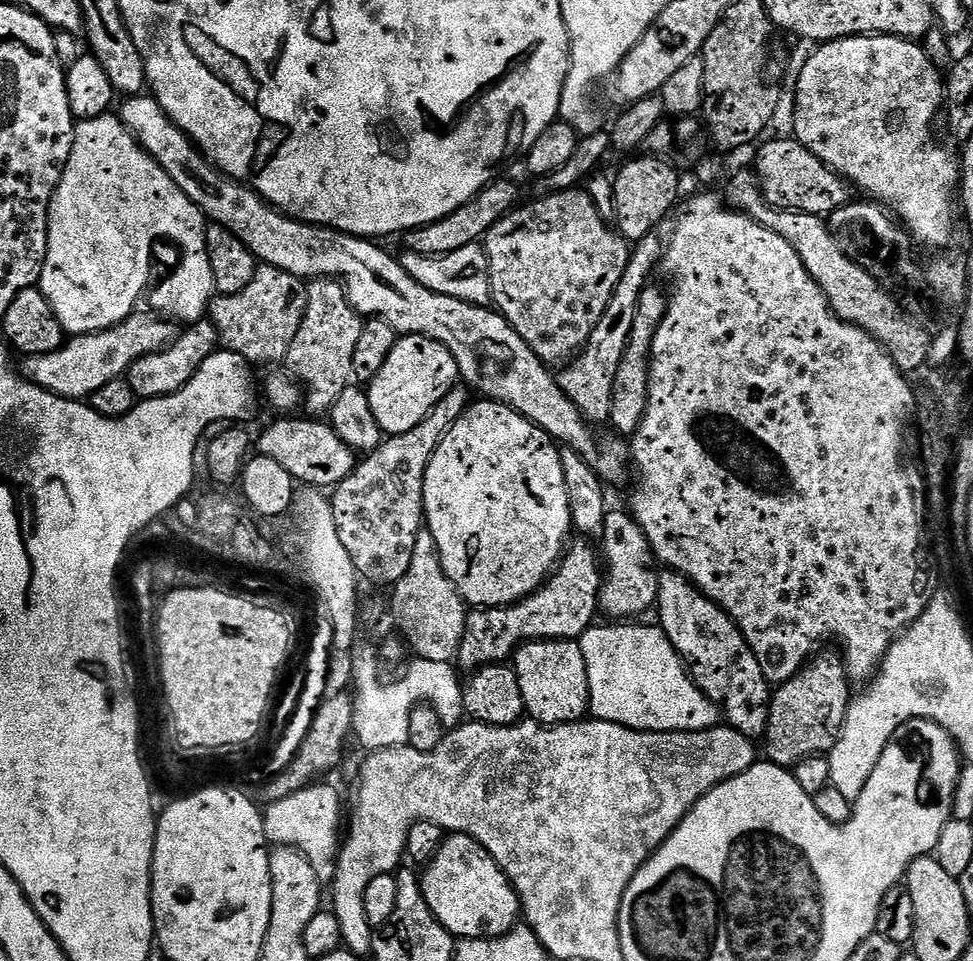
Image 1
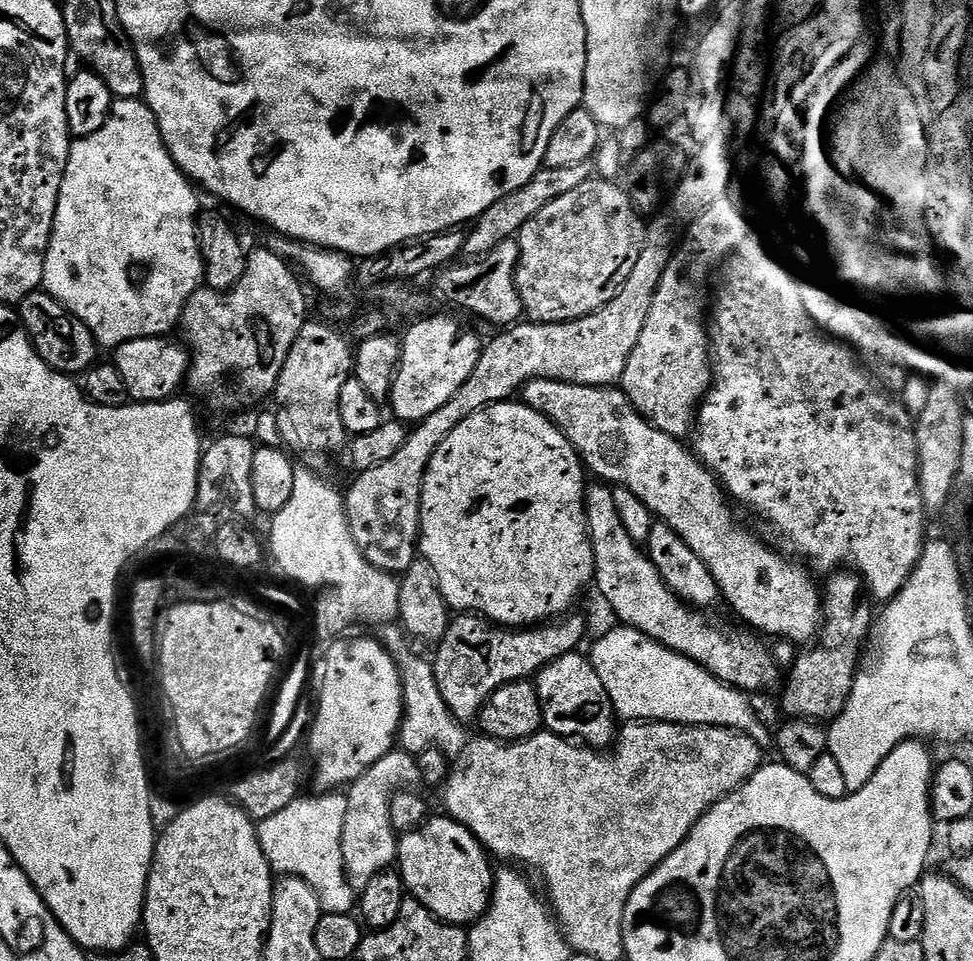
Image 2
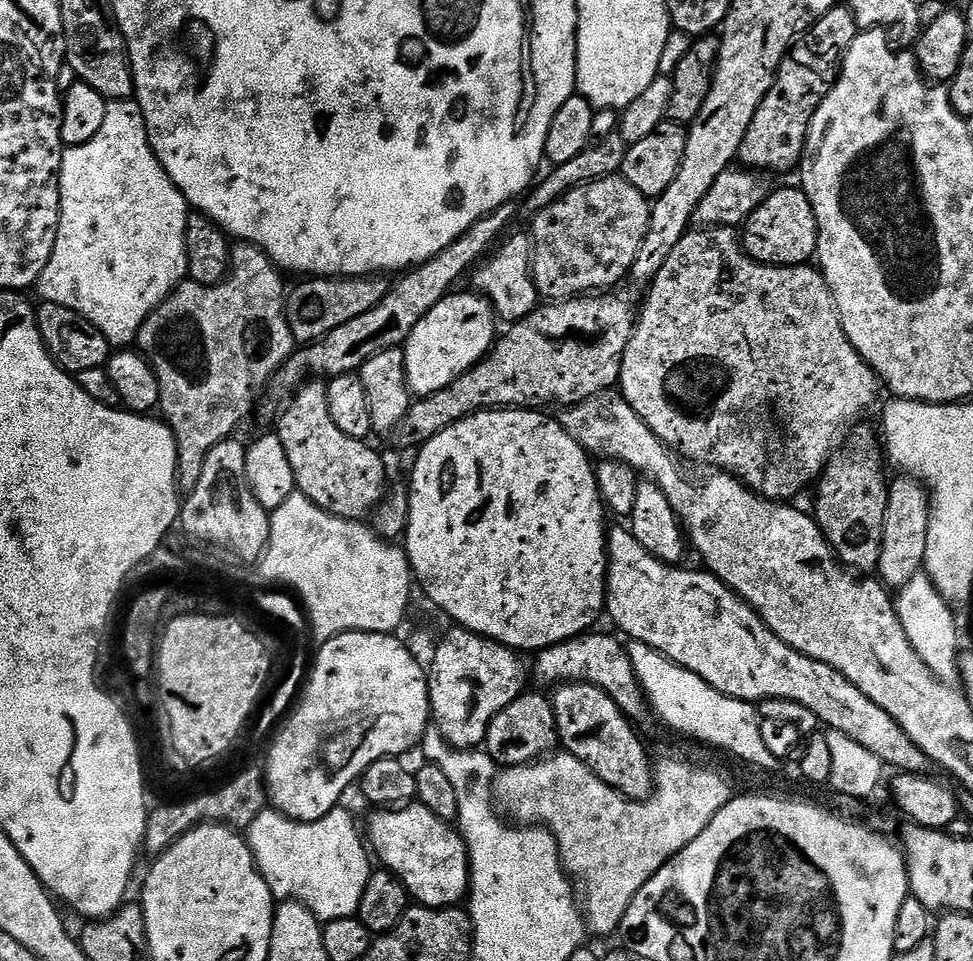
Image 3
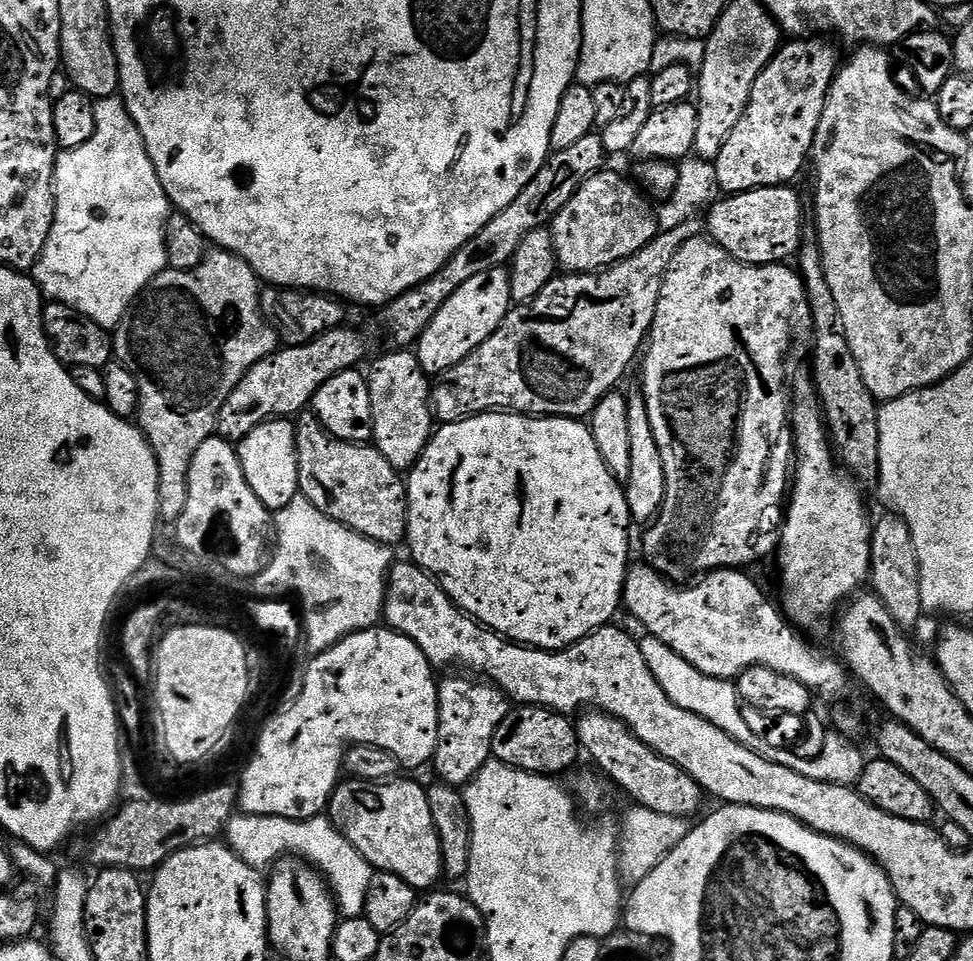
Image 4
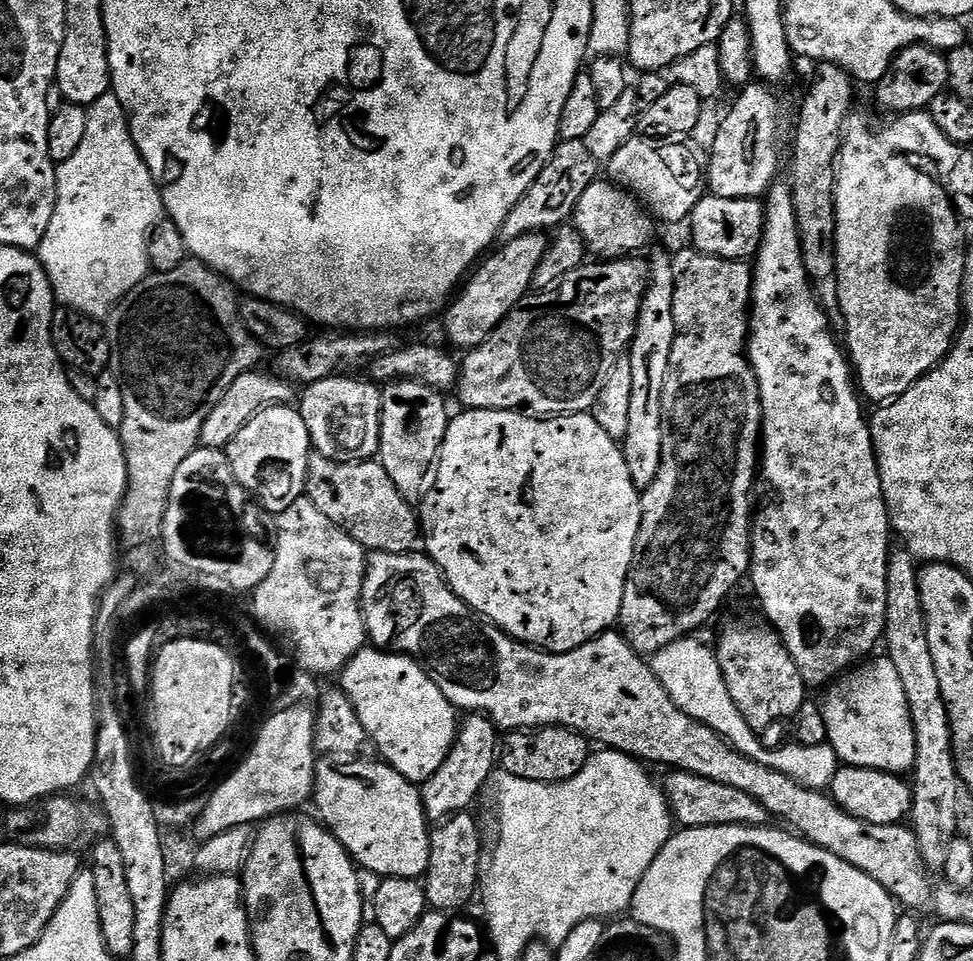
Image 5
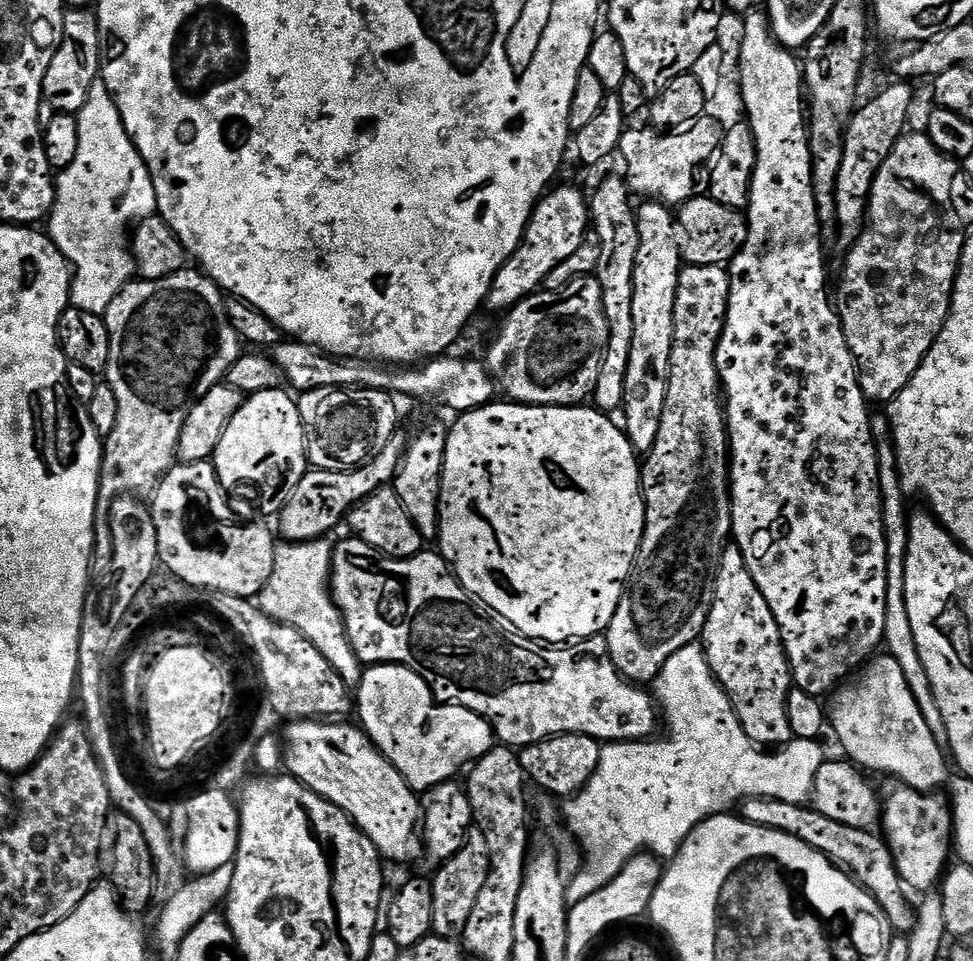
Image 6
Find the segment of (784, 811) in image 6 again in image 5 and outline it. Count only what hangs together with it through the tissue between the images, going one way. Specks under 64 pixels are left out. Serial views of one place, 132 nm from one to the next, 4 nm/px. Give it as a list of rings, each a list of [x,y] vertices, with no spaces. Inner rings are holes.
[[[672,770],[667,774],[669,776],[662,780],[664,797],[668,799],[673,821],[681,829],[735,824],[747,828],[762,828],[769,823],[766,806],[762,806],[762,802],[758,802],[756,798],[750,798],[750,794],[746,794],[744,790],[734,790],[734,786],[726,786],[722,782],[714,782],[710,778],[702,778],[689,772]]]

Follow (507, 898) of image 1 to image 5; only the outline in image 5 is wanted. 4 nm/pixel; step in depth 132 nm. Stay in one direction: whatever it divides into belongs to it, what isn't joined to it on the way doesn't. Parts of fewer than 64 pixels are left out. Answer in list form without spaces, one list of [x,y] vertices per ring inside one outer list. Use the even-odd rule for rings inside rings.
[[[331,759],[320,761],[314,768],[314,804],[316,800],[316,808],[321,816],[319,819],[324,827],[363,871],[372,872],[381,878],[397,876],[420,880],[430,862],[432,842],[430,821],[424,814],[419,787],[394,771],[386,762],[340,762],[335,768]]]

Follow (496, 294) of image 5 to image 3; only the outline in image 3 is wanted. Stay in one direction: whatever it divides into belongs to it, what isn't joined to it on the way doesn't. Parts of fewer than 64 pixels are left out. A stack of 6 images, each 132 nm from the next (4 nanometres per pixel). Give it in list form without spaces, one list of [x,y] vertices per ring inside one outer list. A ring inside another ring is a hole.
[[[453,291],[442,298],[403,344],[404,361],[406,362],[406,378],[408,391],[419,398],[438,394],[438,390],[446,390],[458,377],[466,374],[475,364],[479,364],[498,339],[496,324],[498,317],[492,310],[492,303],[475,291]]]

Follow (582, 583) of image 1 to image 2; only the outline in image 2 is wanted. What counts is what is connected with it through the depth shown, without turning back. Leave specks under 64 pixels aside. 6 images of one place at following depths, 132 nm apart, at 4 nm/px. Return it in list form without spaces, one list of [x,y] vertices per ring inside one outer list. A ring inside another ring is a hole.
[[[475,614],[465,615],[457,628],[449,626],[435,645],[436,660],[431,661],[449,717],[459,722],[475,721],[494,690],[519,680],[532,680],[550,662],[577,651],[584,640],[584,620],[576,615],[568,614],[547,626],[529,626],[523,630],[493,626]]]

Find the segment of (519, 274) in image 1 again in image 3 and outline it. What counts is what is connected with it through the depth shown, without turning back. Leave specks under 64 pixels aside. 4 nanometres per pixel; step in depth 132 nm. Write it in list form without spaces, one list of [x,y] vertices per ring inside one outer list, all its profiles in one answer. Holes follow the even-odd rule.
[[[619,174],[578,186],[535,213],[530,235],[537,293],[545,301],[559,302],[615,289],[612,287],[631,273],[651,217],[649,197],[634,190]]]

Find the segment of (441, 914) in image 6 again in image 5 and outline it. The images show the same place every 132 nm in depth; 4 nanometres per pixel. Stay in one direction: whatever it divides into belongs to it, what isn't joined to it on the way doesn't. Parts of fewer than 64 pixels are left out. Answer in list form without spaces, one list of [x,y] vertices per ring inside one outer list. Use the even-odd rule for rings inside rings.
[[[471,811],[459,812],[431,833],[430,862],[422,877],[429,909],[456,914],[471,902],[475,892],[477,895],[482,880],[482,856],[480,860],[480,824],[472,815]]]

